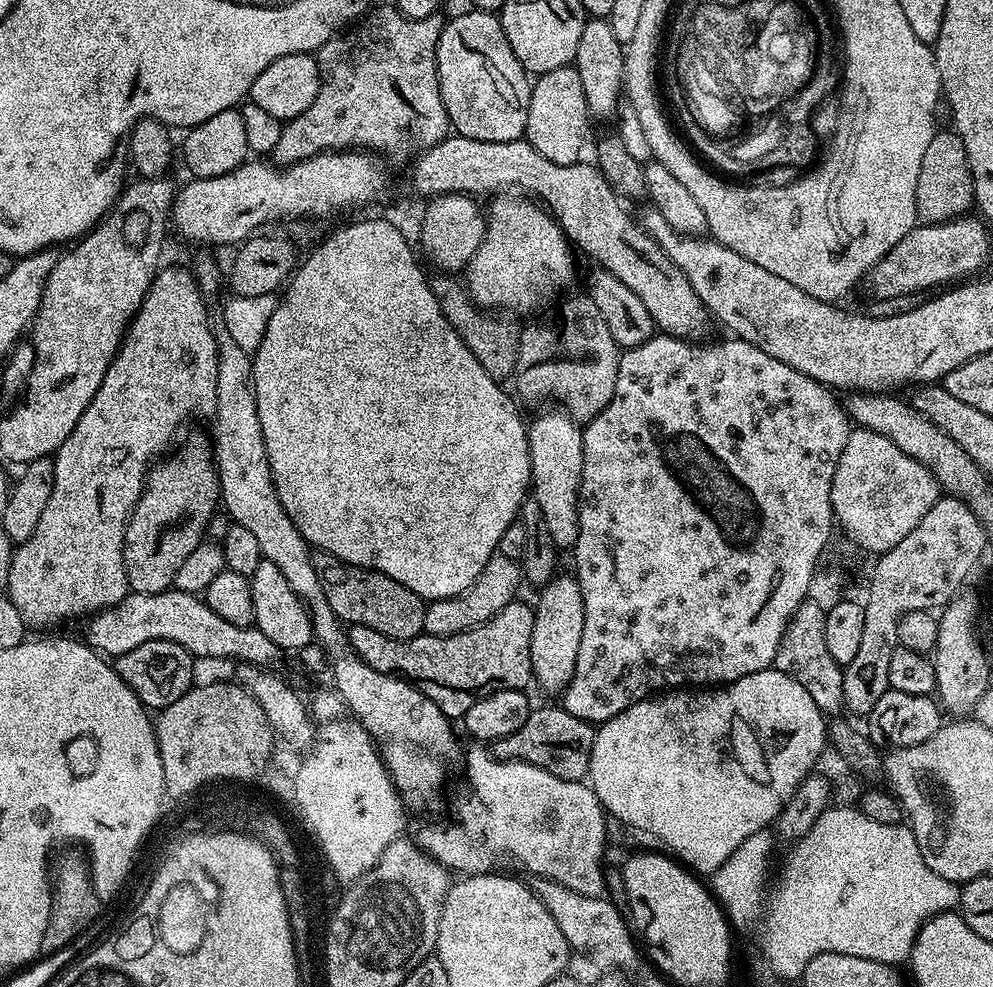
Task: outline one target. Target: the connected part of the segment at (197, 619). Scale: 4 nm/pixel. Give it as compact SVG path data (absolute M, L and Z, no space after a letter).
M177 590L158 594L129 591L122 602L103 608L89 619L92 621L88 624L86 643L89 648L95 648L108 658L130 654L130 650L142 646L142 642L155 640L174 642L186 649L197 661L232 660L253 666L272 666L268 664L282 656L281 649L270 642L262 630L227 620L211 603L203 604L200 599L197 594Z

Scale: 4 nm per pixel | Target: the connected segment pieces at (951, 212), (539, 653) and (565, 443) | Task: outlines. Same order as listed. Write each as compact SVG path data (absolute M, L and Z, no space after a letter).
M954 130L937 131L922 154L922 170L918 170L918 190L916 191L916 215L923 223L941 224L947 220L961 219L971 213L976 195L972 170L968 167L966 146Z
M557 574L550 583L539 589L540 597L534 600L534 630L530 634L530 666L532 679L544 692L563 693L574 674L578 662L578 646L582 646L584 603L582 590L575 575Z
M540 412L527 425L528 449L530 450L530 470L532 482L530 496L542 506L542 519L550 530L550 538L554 538L557 549L575 549L578 530L580 529L580 483L582 482L582 462L584 461L584 433L581 425L573 420L567 412Z

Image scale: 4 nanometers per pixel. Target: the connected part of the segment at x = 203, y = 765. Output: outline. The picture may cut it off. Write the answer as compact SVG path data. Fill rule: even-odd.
M239 683L204 684L189 688L178 702L159 709L155 717L156 745L162 762L164 791L169 797L188 796L203 784L222 782L228 776L249 776L266 755L270 755L268 729L260 715L262 706Z

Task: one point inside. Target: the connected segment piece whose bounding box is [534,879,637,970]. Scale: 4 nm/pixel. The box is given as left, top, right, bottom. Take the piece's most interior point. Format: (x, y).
(593, 926)

